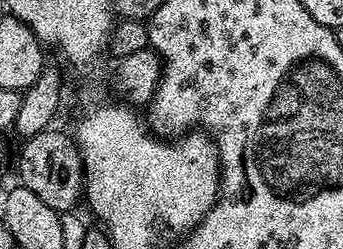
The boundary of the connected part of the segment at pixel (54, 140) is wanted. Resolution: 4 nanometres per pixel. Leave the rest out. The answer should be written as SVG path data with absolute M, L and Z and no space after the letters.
M44 129L23 143L18 172L24 188L33 191L46 206L61 213L75 209L76 202L83 197L83 164L73 137L54 129Z

